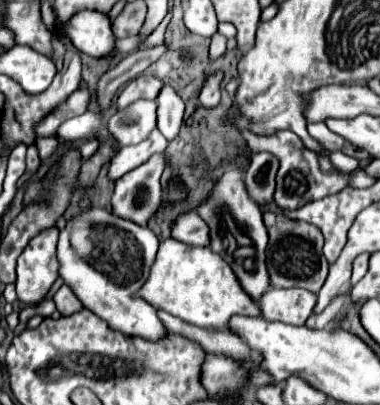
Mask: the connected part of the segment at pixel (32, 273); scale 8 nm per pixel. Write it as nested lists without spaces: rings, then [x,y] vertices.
[[[56,226],[42,230],[40,236],[34,236],[28,248],[20,254],[16,266],[18,300],[36,306],[58,278],[58,234],[60,230]]]

